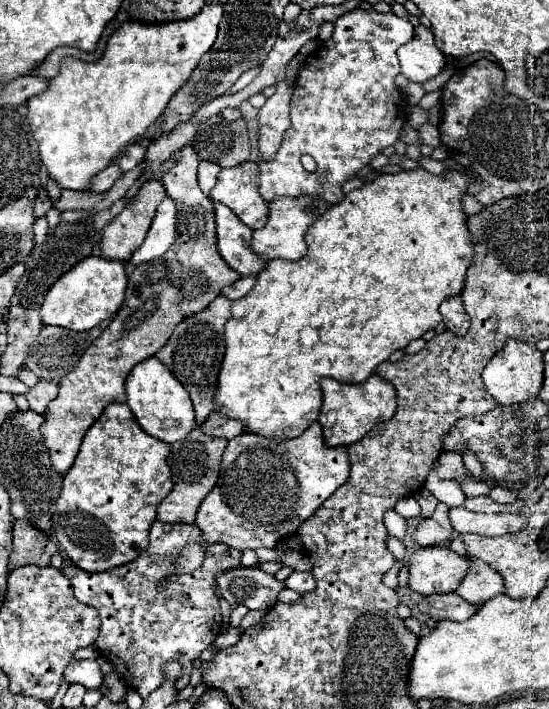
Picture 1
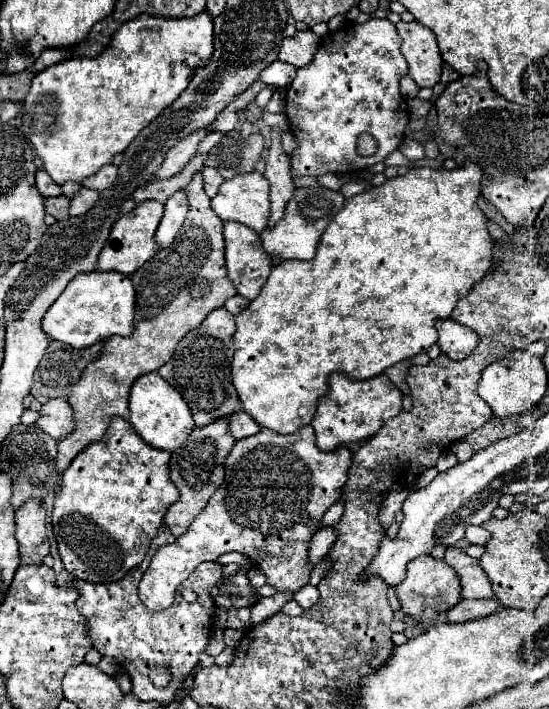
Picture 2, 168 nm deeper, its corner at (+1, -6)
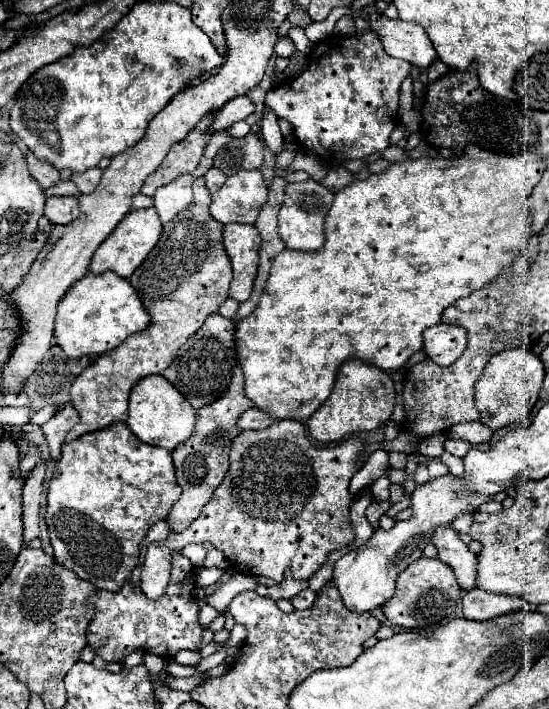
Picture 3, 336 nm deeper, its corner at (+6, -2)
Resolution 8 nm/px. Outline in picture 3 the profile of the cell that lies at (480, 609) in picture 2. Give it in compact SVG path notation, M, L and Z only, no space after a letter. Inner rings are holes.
M474 588L462 598L462 612L468 620L492 620L496 616L512 614L512 612L530 612L530 604L520 596L504 596L490 594L482 588Z

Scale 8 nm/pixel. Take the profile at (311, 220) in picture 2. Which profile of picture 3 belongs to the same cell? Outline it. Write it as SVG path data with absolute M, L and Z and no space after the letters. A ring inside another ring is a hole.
M316 180L288 184L286 200L278 216L278 232L290 250L318 250L324 246L324 218L330 210L334 194Z

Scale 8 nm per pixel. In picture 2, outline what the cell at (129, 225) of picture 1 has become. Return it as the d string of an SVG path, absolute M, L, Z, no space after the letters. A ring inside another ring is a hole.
M145 200L139 202L131 212L123 214L113 224L113 234L109 234L109 242L105 244L105 250L101 250L101 258L97 262L99 270L115 270L121 274L133 274L137 268L141 268L155 252L157 244L153 240L157 224L163 216L163 204L157 200Z

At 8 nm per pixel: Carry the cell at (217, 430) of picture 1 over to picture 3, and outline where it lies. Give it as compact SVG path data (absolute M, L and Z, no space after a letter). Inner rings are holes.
M250 408L250 410L246 410L246 412L240 416L238 426L240 426L242 430L250 430L250 428L262 430L262 428L268 428L272 422L274 422L274 420L272 420L270 414L266 414L264 410L260 410L260 408Z

